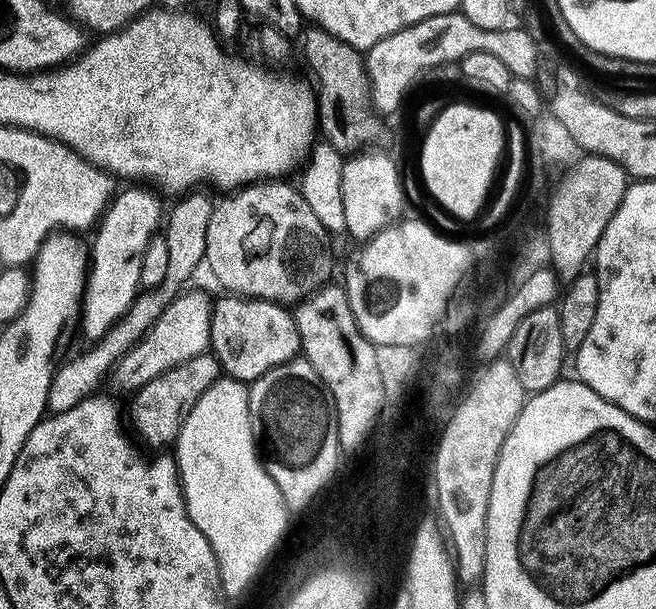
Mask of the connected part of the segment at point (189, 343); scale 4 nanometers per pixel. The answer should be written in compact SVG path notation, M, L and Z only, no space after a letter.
M181 291L170 302L170 306L166 306L166 310L158 318L158 322L154 322L152 329L117 362L110 373L110 384L132 394L146 382L158 378L158 374L190 362L190 358L209 351L212 342L210 322L213 303L213 297L205 292Z

